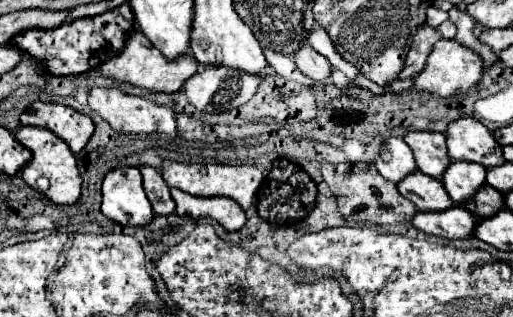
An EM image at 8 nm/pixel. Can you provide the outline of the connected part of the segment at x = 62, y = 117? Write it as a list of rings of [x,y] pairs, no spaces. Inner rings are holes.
[[[52,102],[30,104],[28,110],[20,116],[20,122],[26,126],[40,126],[52,130],[70,146],[74,154],[80,152],[94,134],[94,122],[90,116],[84,116],[70,106]]]

